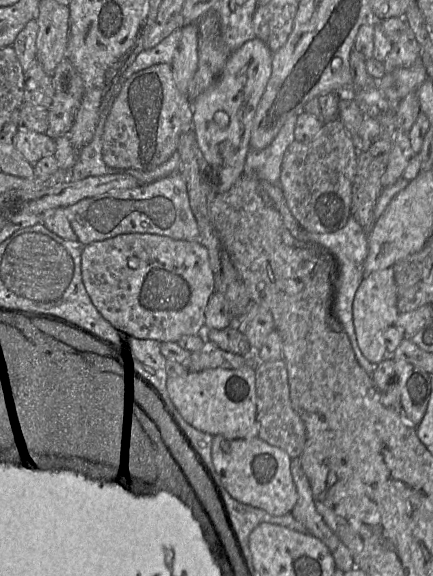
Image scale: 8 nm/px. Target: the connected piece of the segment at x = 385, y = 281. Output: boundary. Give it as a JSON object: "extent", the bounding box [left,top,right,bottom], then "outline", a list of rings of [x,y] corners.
{"extent":[353,267,397,365],"outline":[[[393,267],[375,271],[366,276],[355,294],[353,301],[353,322],[358,345],[363,355],[374,365],[391,355],[382,338],[383,331],[394,325],[397,309],[396,284]]]}

